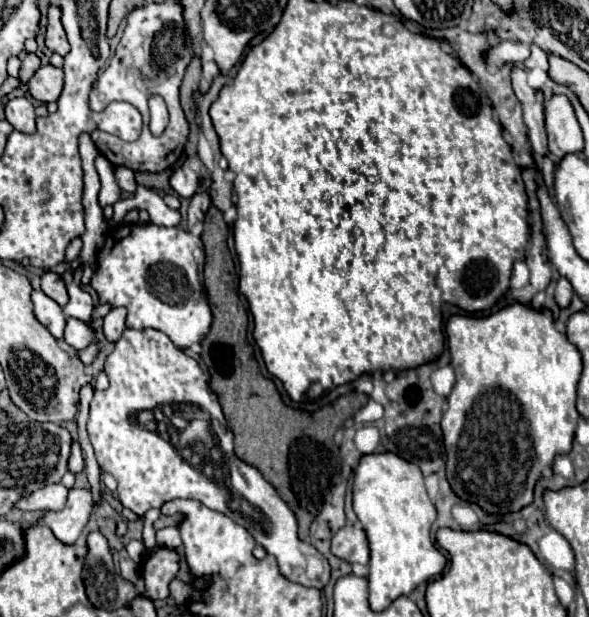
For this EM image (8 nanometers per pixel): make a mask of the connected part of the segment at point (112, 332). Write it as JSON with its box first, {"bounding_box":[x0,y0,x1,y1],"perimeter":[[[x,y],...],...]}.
{"bounding_box":[103,308,125,342],"perimeter":[[[111,308],[111,312],[103,320],[103,334],[107,342],[117,342],[125,330],[125,308]]]}

